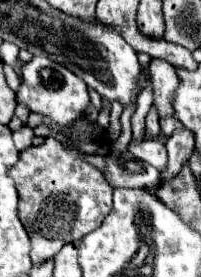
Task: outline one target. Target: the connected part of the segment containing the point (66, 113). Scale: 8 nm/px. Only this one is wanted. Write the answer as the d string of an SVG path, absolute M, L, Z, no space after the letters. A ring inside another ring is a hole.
M32 56L32 60L22 66L22 84L16 90L16 102L24 104L30 112L52 118L60 126L72 126L84 116L90 96L84 80L78 80L68 68L46 56Z

